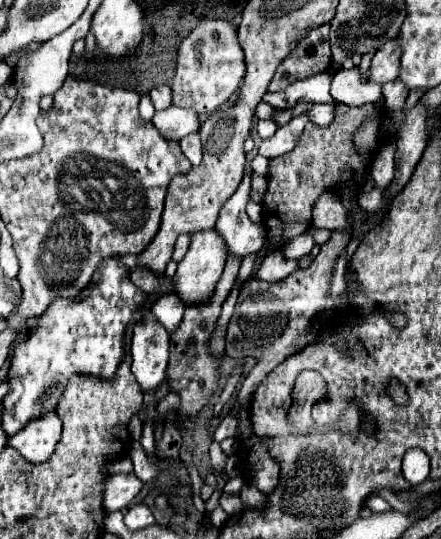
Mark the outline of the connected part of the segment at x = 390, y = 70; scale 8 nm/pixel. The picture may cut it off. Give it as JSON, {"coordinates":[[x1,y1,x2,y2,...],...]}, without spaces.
{"coordinates":[[397,40,383,44,371,60,369,80,377,82,377,84,385,84,389,80,395,80,397,68,399,68,399,56,401,56,401,50,397,46]]}

